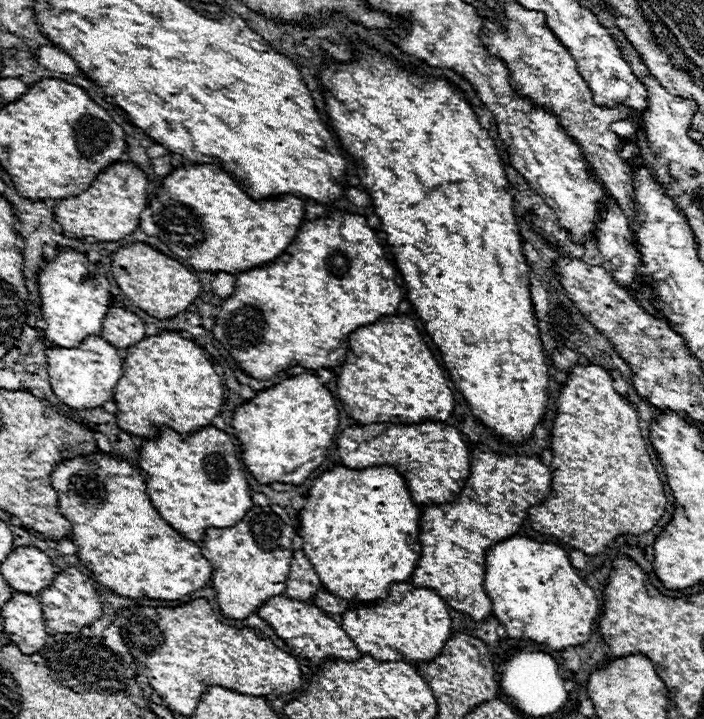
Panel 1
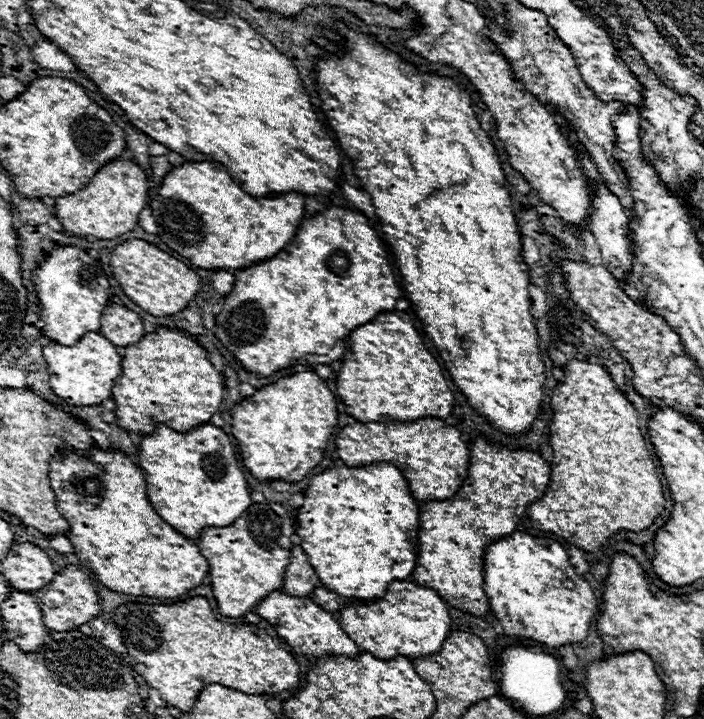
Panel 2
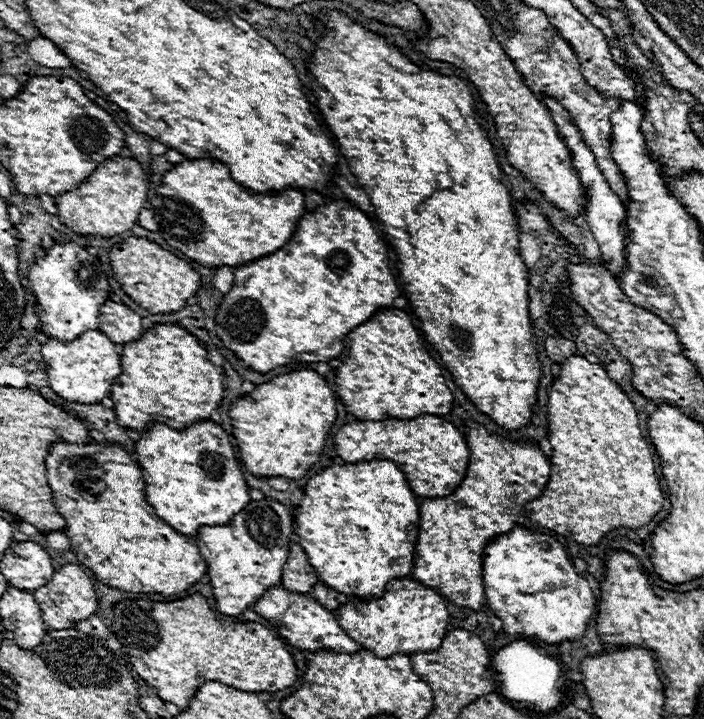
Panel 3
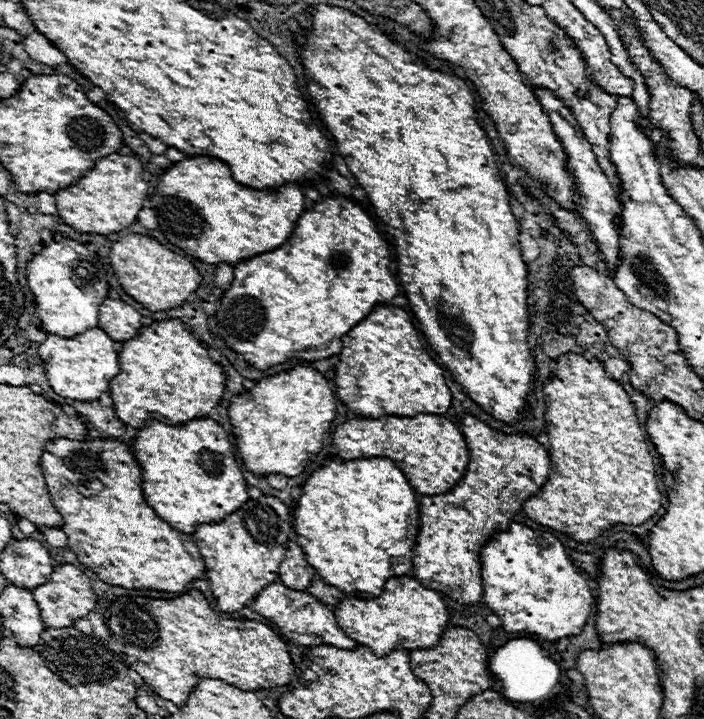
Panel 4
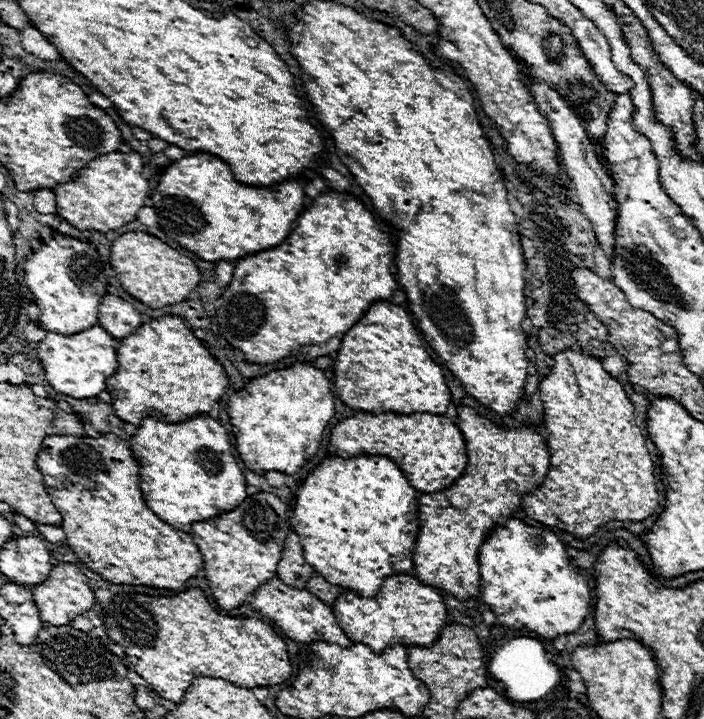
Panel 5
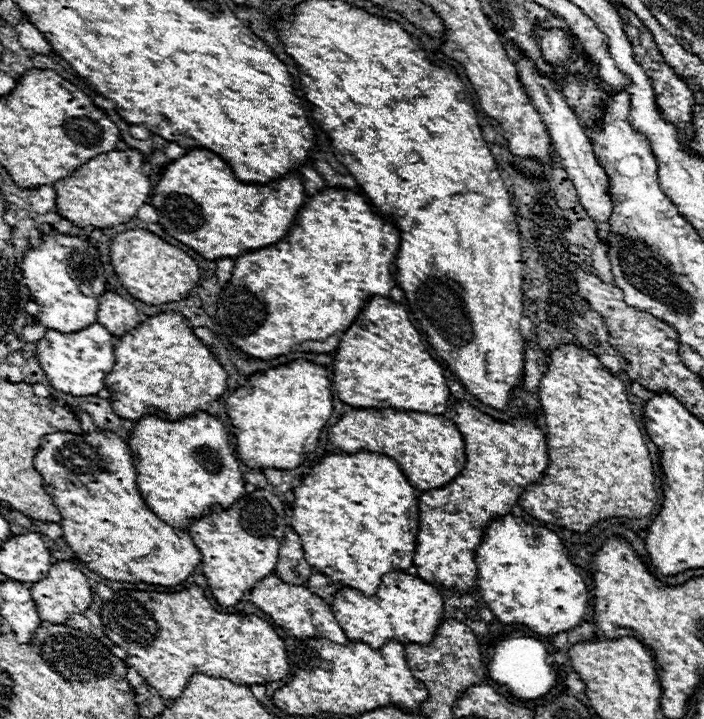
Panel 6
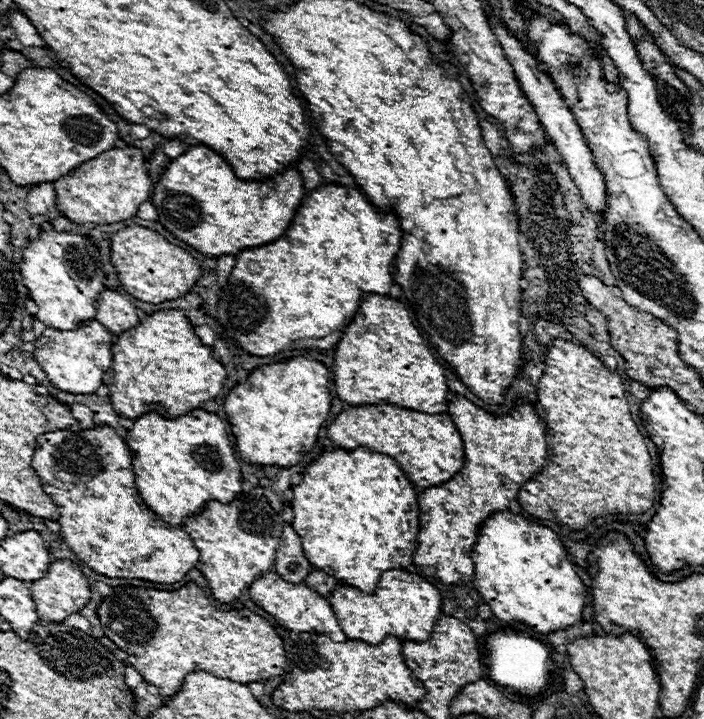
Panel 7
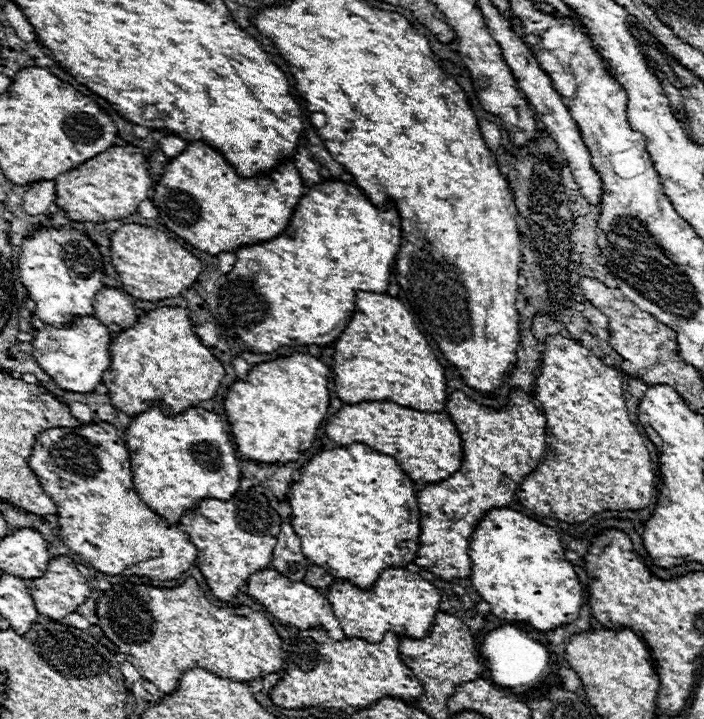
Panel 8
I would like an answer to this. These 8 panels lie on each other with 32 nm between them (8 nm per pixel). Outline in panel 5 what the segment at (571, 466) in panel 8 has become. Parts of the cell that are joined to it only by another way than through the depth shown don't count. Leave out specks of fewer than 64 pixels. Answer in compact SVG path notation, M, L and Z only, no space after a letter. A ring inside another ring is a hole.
M566 348L564 352L556 352L552 360L554 366L540 382L550 468L544 482L532 492L534 496L526 494L522 498L522 510L534 520L572 532L578 538L590 536L596 528L610 520L648 518L656 510L660 494L656 490L652 458L644 444L644 436L636 424L634 406L628 400L622 384L602 368L598 358L584 352Z

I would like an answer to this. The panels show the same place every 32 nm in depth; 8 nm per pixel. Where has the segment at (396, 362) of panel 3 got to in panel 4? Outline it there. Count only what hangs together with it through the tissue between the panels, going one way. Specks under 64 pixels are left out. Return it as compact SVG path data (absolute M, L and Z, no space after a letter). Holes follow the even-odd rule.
M378 304L344 338L338 354L336 378L338 398L356 414L380 418L382 414L416 416L446 414L452 394L442 376L442 368L426 352L410 314L392 304Z

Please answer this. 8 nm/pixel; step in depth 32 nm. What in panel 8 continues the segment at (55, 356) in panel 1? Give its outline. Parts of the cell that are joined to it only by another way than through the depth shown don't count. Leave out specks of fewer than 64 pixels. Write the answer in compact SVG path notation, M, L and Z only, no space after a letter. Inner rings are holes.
M76 316L68 328L62 328L62 332L50 332L50 324L44 324L40 330L32 330L32 336L32 356L60 388L72 392L96 390L96 384L102 380L102 374L110 364L108 350L112 340L112 332L100 320L94 316Z

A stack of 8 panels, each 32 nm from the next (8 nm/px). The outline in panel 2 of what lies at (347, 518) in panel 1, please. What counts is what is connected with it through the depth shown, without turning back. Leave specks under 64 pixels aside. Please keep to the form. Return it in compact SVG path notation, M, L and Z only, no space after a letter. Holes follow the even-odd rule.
M374 462L368 466L336 466L310 480L304 504L296 510L296 534L300 536L300 546L314 566L320 582L328 590L334 590L344 598L378 600L386 594L392 580L406 580L416 566L418 516L418 502L396 466L388 462Z

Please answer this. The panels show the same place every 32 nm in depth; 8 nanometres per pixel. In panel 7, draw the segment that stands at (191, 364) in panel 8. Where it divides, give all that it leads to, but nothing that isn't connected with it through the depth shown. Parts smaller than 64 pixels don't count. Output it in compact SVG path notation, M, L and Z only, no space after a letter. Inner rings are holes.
M170 308L148 314L116 338L112 352L114 362L104 374L104 384L112 394L114 410L132 420L150 408L164 408L170 418L200 408L202 402L214 400L220 394L226 378L224 366L194 334L194 326L182 310Z

